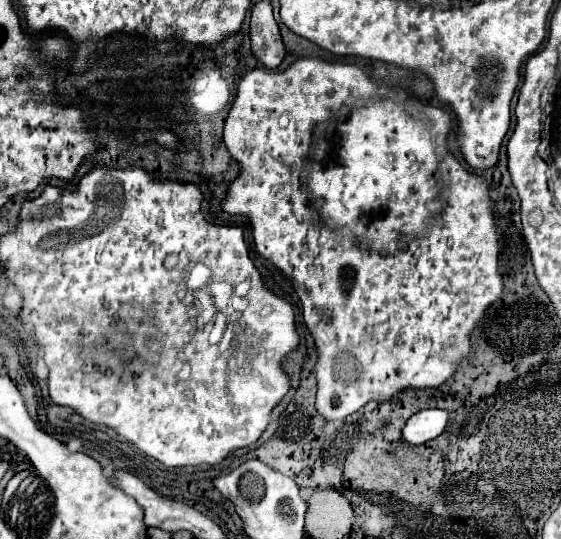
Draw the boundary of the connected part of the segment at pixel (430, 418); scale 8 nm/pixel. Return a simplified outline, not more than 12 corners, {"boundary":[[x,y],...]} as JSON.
{"boundary":[[422,410],[408,420],[402,438],[412,446],[438,438],[448,410]]}

